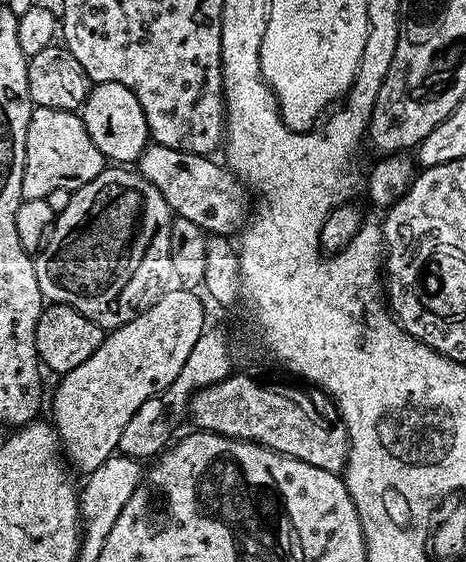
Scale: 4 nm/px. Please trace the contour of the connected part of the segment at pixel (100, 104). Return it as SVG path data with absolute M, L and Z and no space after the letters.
M101 81L93 84L83 103L82 116L90 139L94 139L94 147L102 151L105 159L112 163L139 162L141 153L150 143L150 138L142 103L138 103L134 91L122 87L122 83L117 81Z

